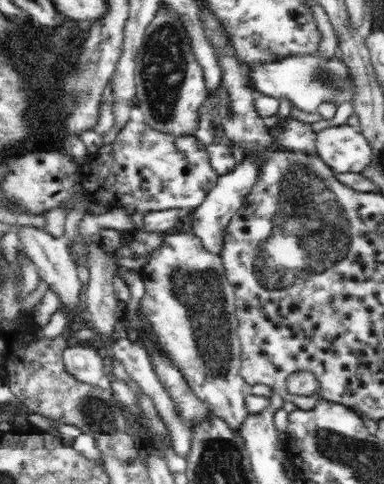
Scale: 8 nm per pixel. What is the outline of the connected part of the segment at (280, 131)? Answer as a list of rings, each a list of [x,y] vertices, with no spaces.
[[[292,116],[284,119],[284,126],[278,128],[268,128],[268,136],[272,135],[272,145],[278,149],[286,149],[286,151],[300,151],[300,153],[308,153],[308,155],[316,154],[316,137],[317,134],[312,130],[312,123],[300,122],[294,120]]]

